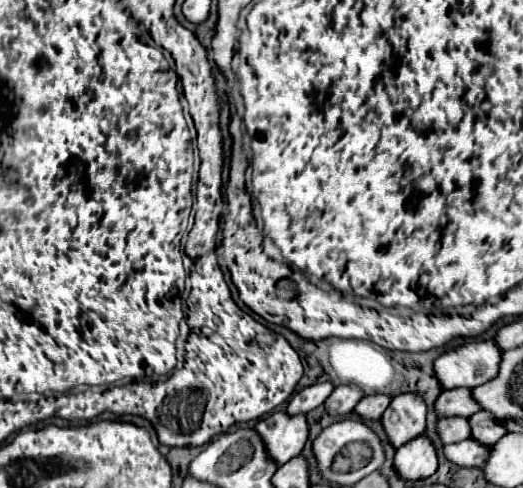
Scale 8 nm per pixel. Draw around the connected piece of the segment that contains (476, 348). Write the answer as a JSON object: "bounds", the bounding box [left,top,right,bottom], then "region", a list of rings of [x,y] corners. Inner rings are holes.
{"bounds":[435,341,501,389],"region":[[[467,341],[435,359],[435,377],[441,389],[473,389],[497,375],[501,351],[495,341]]]}

